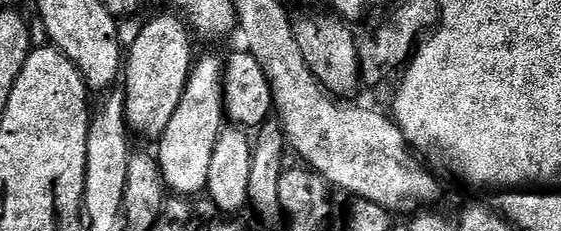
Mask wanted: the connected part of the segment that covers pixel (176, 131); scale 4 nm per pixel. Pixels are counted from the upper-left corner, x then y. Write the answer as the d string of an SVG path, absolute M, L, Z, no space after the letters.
M203 56L200 60L198 57L192 63L185 94L181 94L181 102L177 102L169 126L165 126L157 141L159 172L163 175L164 185L170 191L172 188L176 197L195 198L207 187L209 158L213 156L213 146L217 146L219 133L225 127L223 65L224 61L215 56Z

